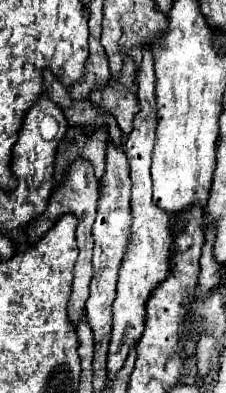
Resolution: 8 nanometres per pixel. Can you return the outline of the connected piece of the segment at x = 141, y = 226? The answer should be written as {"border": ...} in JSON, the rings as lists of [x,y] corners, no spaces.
{"border":[[[142,47],[142,61],[136,71],[136,87],[138,87],[138,105],[140,111],[134,117],[134,129],[128,135],[124,149],[130,165],[130,179],[132,179],[132,197],[130,197],[130,213],[132,213],[132,225],[130,225],[130,241],[128,249],[124,253],[124,263],[120,265],[118,273],[118,289],[116,299],[112,303],[112,337],[110,337],[110,349],[108,349],[108,373],[110,377],[124,365],[124,359],[128,355],[130,345],[138,341],[138,337],[144,331],[144,303],[150,297],[150,293],[156,289],[160,281],[166,279],[168,267],[170,267],[170,245],[172,245],[172,233],[168,229],[170,215],[154,205],[152,201],[152,179],[150,179],[150,155],[154,147],[154,131],[156,131],[156,117],[150,117],[156,109],[154,105],[154,61],[150,49]]]}

